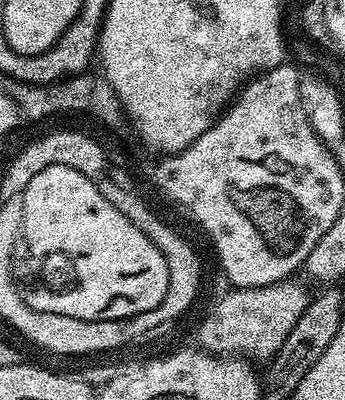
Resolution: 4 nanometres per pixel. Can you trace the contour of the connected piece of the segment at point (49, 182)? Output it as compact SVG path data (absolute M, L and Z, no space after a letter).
M51 166L38 172L38 176L34 176L30 180L30 184L24 189L22 242L24 246L28 245L28 254L36 261L36 274L29 276L28 283L25 286L23 283L19 287L19 292L24 297L25 304L35 310L54 312L62 316L74 316L78 320L118 320L119 318L133 318L142 312L150 312L150 308L158 308L162 296L166 296L168 260L162 256L162 252L158 252L156 245L140 229L134 224L130 224L130 220L126 220L126 216L122 216L122 212L118 212L118 208L114 208L114 204L110 204L110 200L106 200L106 196L102 196L102 192L98 192L94 183L86 180L86 176L82 176L82 172L74 172L74 168Z

